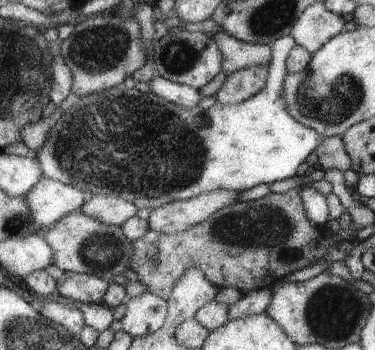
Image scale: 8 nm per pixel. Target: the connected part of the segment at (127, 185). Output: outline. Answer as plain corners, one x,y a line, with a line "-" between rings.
286,35
281,39
272,43
273,57
271,60
271,71
267,80
267,87
260,91
256,96
249,98
235,105
218,103
212,108
200,110
199,107
193,109
185,109
180,105
168,102
159,97
154,92
143,93
135,89
125,89
122,86
112,87
107,91
98,91
89,95
79,97
78,101
69,109
63,111
60,120
52,126
48,133
46,142
37,150
37,159
40,161
43,176
55,181
63,182
82,189
88,195
104,195
113,196
124,199
125,201
135,204
138,208
147,208
154,210
155,208
164,206
172,201
180,199
192,199
205,192
217,191
218,189
226,189
236,193
243,193
248,189
254,188
262,183
272,184
276,180
284,180
291,176
297,176
300,164
306,162
306,158
319,148
323,138
311,128
305,127
299,123
289,112
285,105
284,83
286,75
289,73
287,69
287,58
292,49
298,45
298,41
292,35

